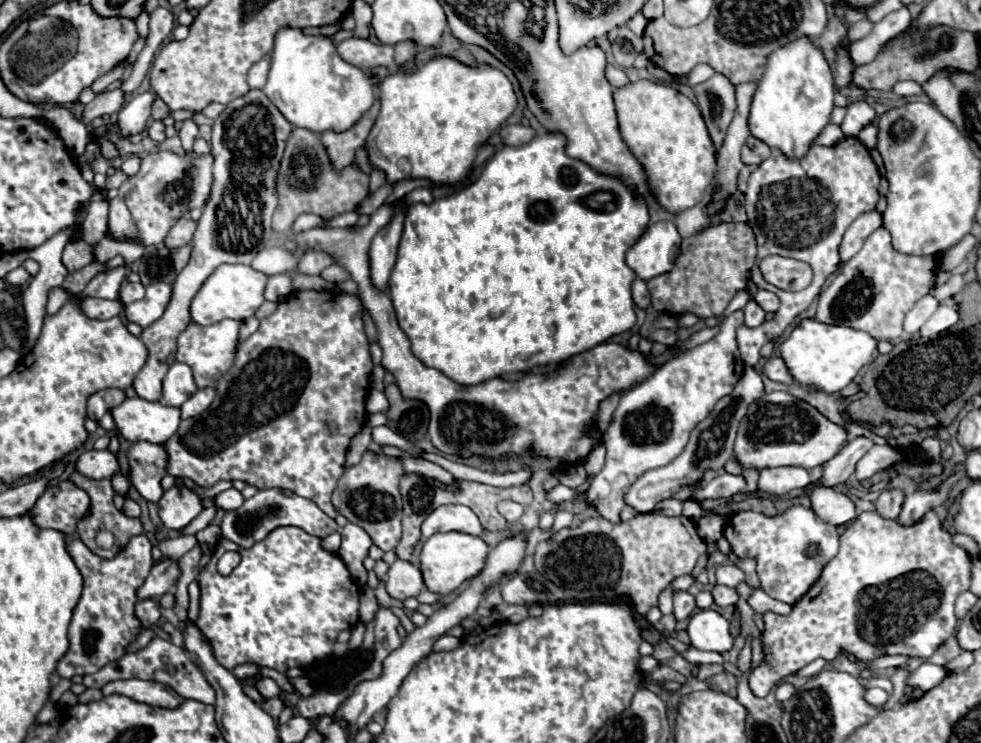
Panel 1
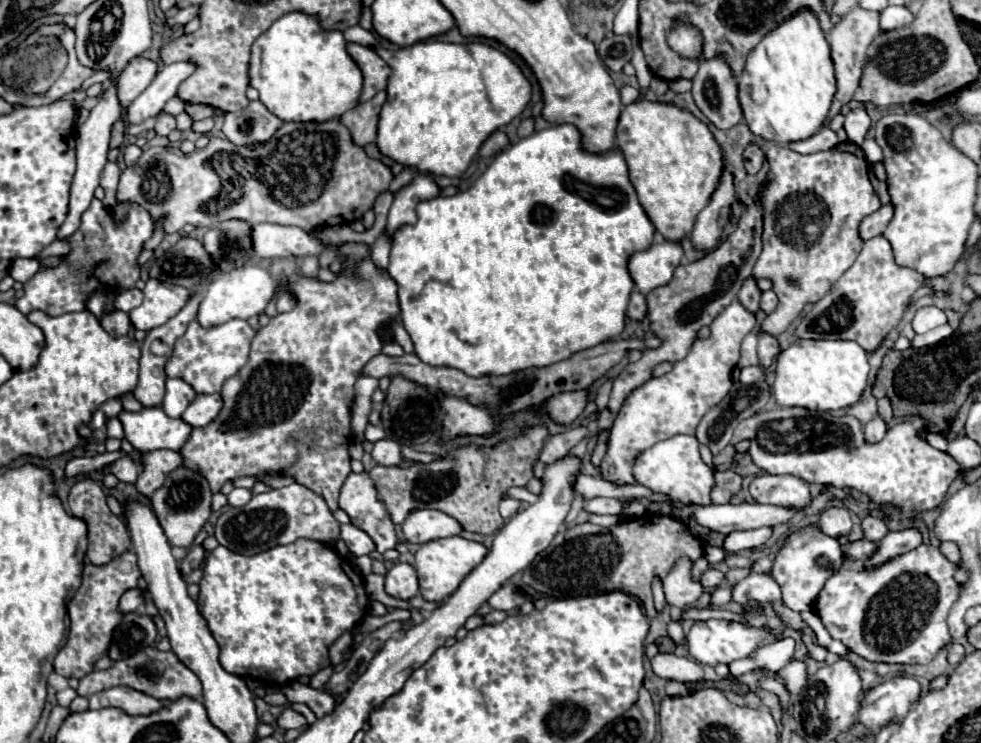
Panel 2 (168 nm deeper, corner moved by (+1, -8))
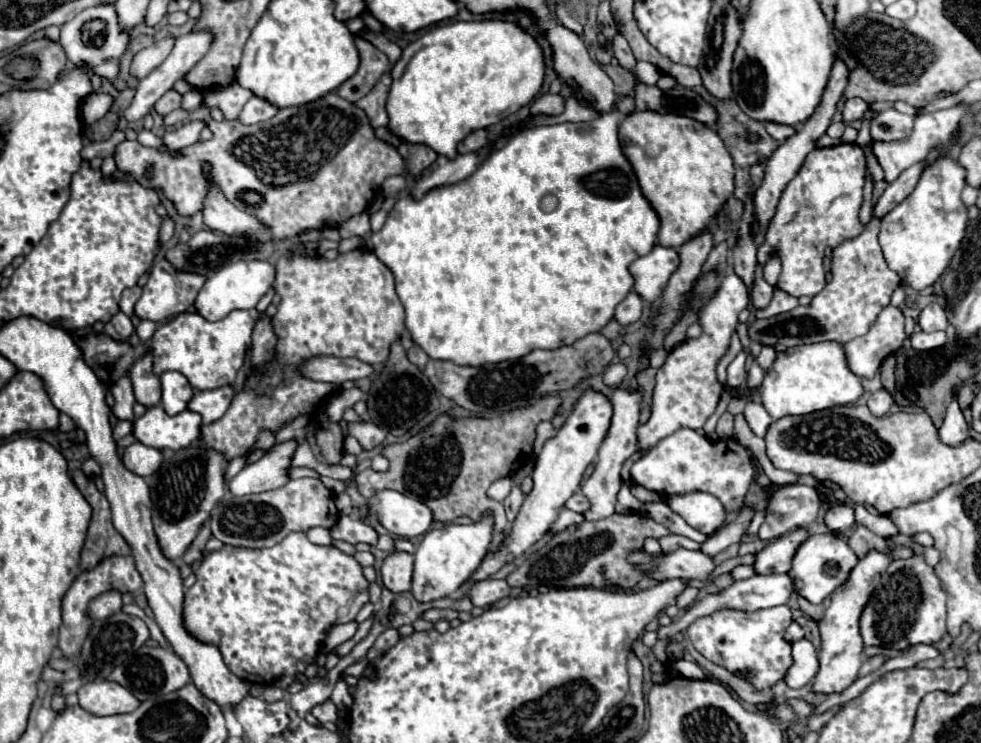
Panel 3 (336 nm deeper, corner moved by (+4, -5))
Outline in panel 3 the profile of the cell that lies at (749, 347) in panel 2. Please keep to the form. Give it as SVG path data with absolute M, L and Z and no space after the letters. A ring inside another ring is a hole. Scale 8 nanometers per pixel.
M843 143L827 149L815 147L807 155L799 173L785 187L777 213L769 223L767 241L757 251L759 263L767 263L771 255L781 257L783 269L777 287L793 297L813 297L825 287L825 251L849 237L857 237L863 231L863 225L859 223L859 209L863 203L865 173L865 153L855 143Z

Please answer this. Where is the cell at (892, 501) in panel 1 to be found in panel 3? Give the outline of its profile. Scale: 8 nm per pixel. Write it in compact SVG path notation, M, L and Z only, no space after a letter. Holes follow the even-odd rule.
M857 525L855 527L855 531L851 533L851 537L849 537L849 547L855 551L855 555L861 559L861 557L865 557L869 551L887 551L887 543L885 543L885 539L881 539L881 537L877 537L875 533L871 533L867 527L863 527L863 525Z

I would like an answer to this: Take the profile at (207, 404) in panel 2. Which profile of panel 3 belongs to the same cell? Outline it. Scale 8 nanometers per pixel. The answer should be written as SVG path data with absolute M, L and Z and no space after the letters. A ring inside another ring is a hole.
M231 385L209 391L195 391L195 397L189 401L189 409L199 413L203 417L203 423L209 425L225 415L233 397L235 397L235 389Z

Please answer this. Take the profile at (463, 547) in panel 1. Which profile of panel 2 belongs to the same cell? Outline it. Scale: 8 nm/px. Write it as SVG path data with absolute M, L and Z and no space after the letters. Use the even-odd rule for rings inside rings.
M452 536L446 540L432 540L422 544L416 552L416 572L420 580L422 598L432 602L446 600L460 586L460 582L484 560L486 552L488 550L484 544L464 540L462 536Z

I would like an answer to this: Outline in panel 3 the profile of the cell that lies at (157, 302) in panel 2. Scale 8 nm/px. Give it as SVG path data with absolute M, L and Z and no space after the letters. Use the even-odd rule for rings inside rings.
M159 259L153 263L151 271L149 271L149 281L143 287L143 295L135 305L135 313L139 319L149 319L155 323L163 323L171 317L175 317L175 313L183 313L189 309L189 305L195 303L195 297L199 293L199 289L203 287L205 277L199 273L189 273L189 271L179 271L175 269L167 259Z

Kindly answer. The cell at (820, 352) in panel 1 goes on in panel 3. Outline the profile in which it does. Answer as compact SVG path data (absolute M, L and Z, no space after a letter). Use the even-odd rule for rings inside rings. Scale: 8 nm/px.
M825 341L779 351L777 359L765 373L759 395L767 413L773 419L781 419L785 415L807 415L821 409L855 403L863 395L863 385L861 379L847 369L843 347L835 341Z

